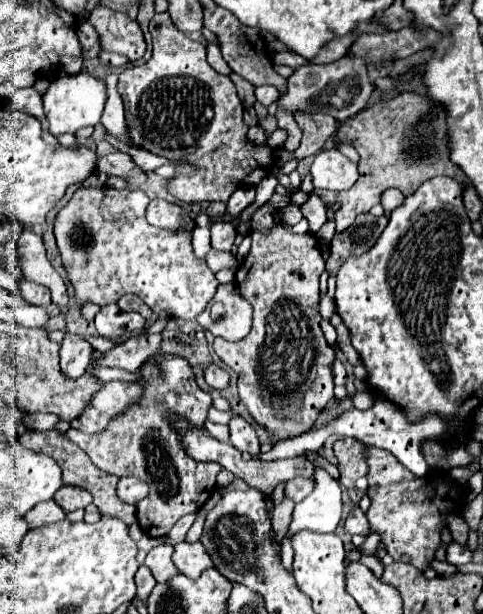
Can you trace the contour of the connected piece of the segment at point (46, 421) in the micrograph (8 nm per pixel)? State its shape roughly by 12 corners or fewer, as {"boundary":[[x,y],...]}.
{"boundary":[[25,415],[31,431],[49,431],[59,421],[57,415]]}

